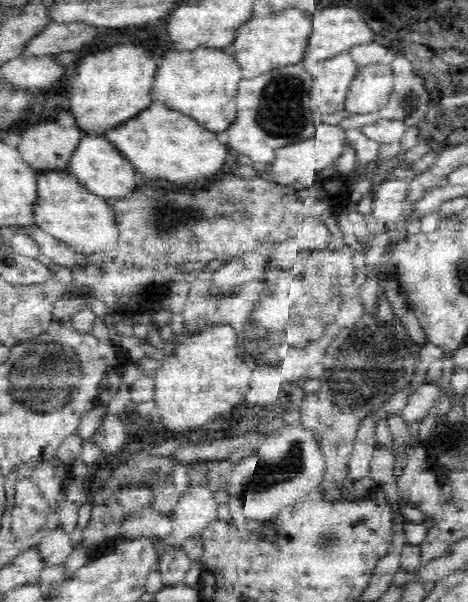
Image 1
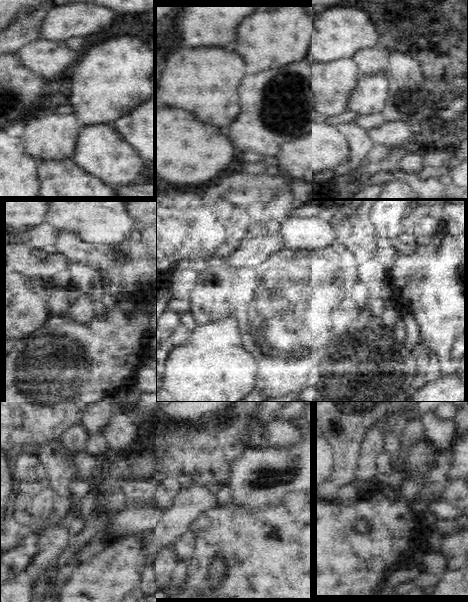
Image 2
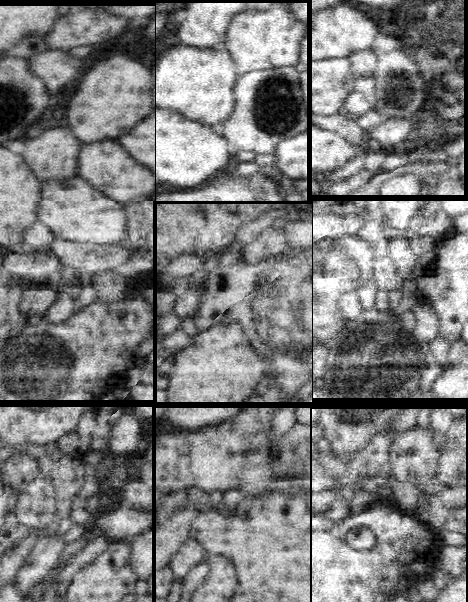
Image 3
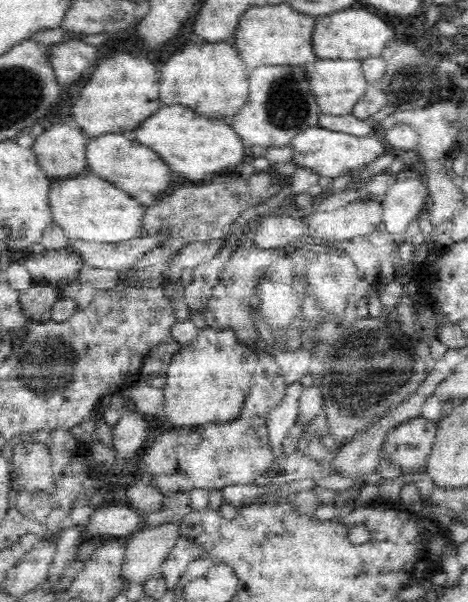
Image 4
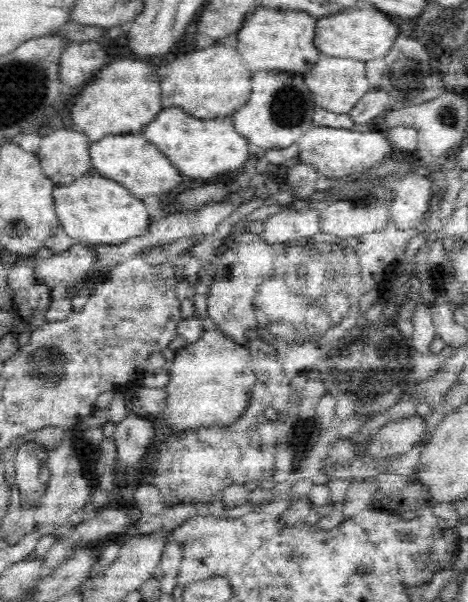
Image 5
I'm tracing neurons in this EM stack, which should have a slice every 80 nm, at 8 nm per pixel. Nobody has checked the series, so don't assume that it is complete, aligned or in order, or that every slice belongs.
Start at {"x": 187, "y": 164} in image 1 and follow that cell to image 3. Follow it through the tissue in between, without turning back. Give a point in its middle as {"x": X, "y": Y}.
{"x": 183, "y": 153}

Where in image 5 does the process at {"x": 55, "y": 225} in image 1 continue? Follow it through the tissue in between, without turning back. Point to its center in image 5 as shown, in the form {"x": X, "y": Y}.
{"x": 97, "y": 210}

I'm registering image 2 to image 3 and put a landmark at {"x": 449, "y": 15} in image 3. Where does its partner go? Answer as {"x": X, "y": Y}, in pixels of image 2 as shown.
{"x": 456, "y": 15}

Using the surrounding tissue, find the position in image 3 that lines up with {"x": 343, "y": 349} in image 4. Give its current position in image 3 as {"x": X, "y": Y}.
{"x": 348, "y": 342}

